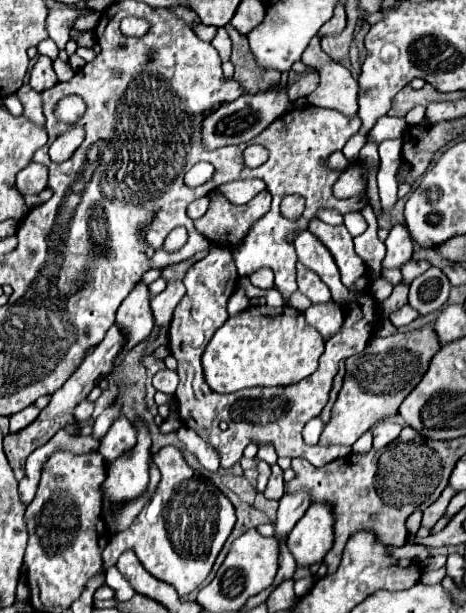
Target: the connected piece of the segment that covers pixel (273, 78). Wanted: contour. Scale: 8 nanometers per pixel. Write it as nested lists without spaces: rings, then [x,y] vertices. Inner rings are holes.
[[[229,24],[225,28],[229,30],[229,36],[233,40],[233,54],[231,54],[231,62],[235,66],[233,78],[243,86],[243,90],[247,94],[255,94],[255,92],[261,92],[261,90],[267,90],[267,88],[279,84],[281,72],[261,68],[253,58],[247,38],[241,36],[237,30],[233,30],[233,26],[229,26]]]

